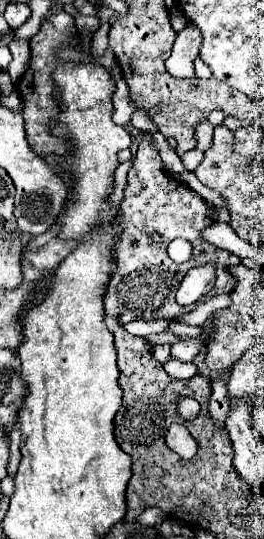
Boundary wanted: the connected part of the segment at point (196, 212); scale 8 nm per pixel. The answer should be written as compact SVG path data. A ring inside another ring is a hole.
M132 123L124 127L132 137L136 137L138 153L134 157L134 165L128 171L128 185L124 189L124 201L120 205L122 209L122 221L120 221L120 235L116 237L114 245L114 273L108 281L106 295L104 295L104 309L108 315L114 315L120 323L128 321L154 321L154 319L176 319L182 313L188 313L188 306L180 307L174 301L174 293L186 275L188 269L202 265L202 263L214 263L216 265L216 282L207 299L212 296L232 291L236 287L236 277L230 273L230 267L238 265L240 259L234 253L222 251L206 241L200 239L200 231L212 223L208 217L208 203L202 201L190 187L186 187L180 181L174 181L168 177L162 159L152 145L152 135L134 127ZM158 231L162 235L160 245L148 245L148 233ZM182 237L192 241L192 257L188 263L174 263L166 247L172 239Z

